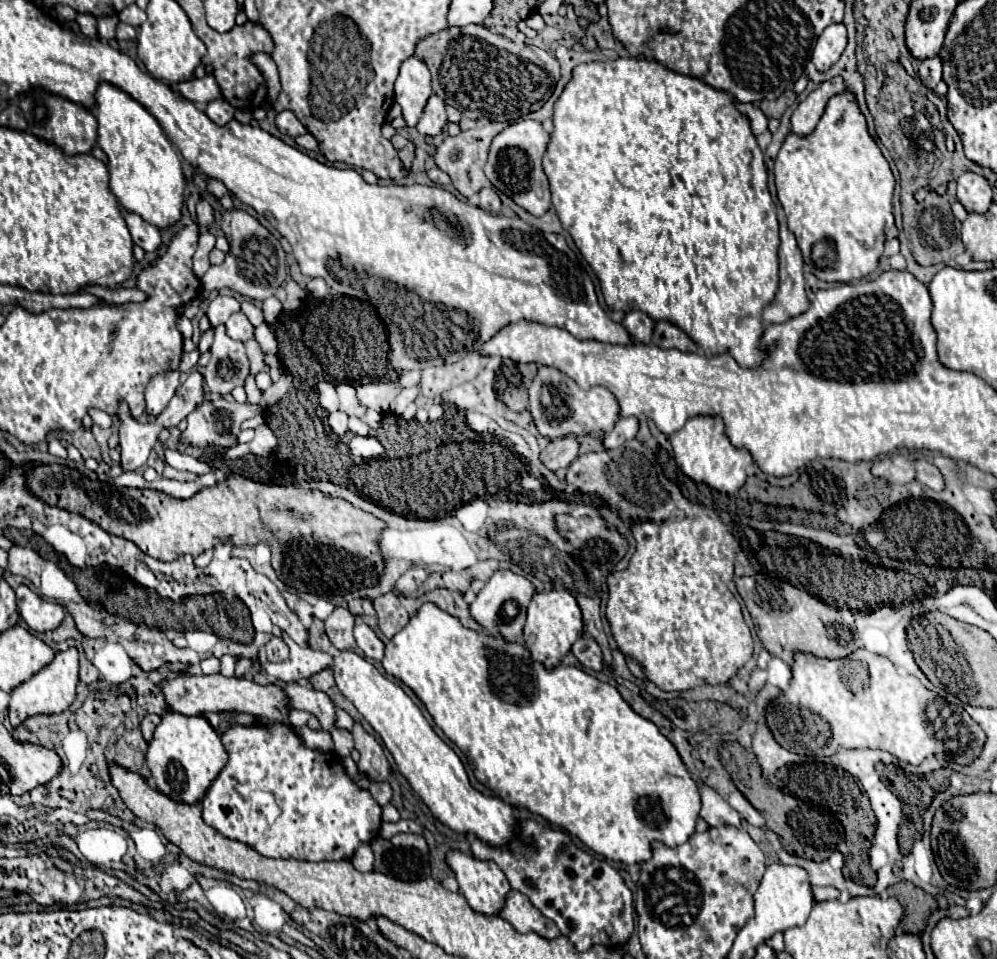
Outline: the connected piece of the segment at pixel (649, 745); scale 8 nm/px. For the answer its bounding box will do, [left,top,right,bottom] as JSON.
[382,601,700,863]

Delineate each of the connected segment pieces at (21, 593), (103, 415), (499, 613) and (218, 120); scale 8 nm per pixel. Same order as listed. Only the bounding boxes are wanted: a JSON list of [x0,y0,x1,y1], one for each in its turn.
[[16,585,64,633],[88,408,112,429],[470,569,536,641],[204,99,234,125]]

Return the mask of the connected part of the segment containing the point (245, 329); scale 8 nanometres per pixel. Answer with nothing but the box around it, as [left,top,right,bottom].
[226,311,254,341]

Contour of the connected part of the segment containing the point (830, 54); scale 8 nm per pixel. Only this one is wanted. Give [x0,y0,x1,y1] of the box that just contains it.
[812,23,846,71]

